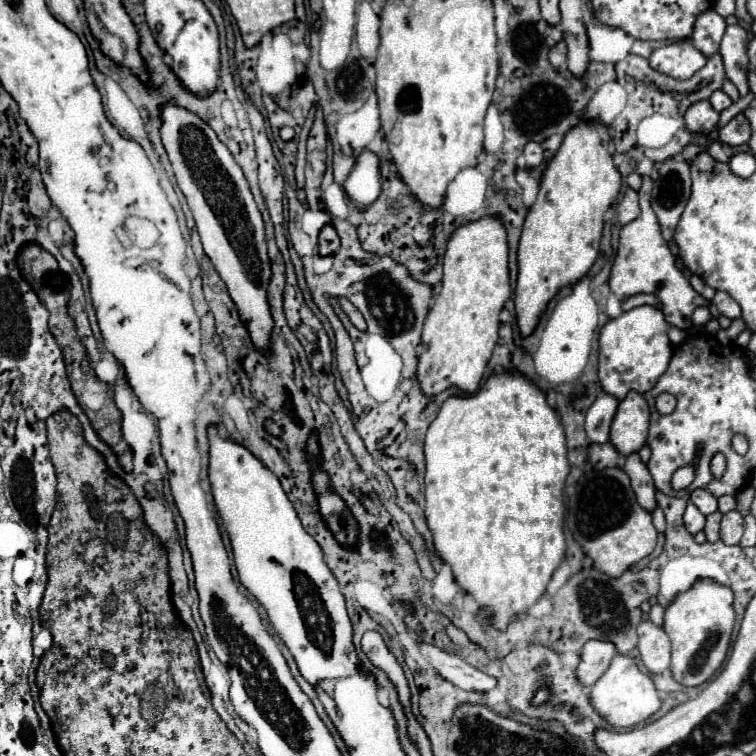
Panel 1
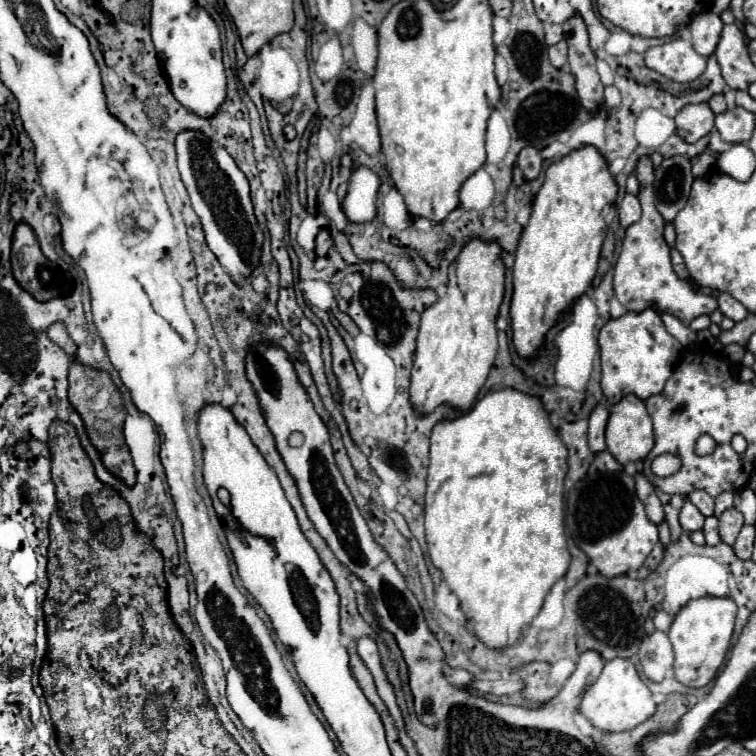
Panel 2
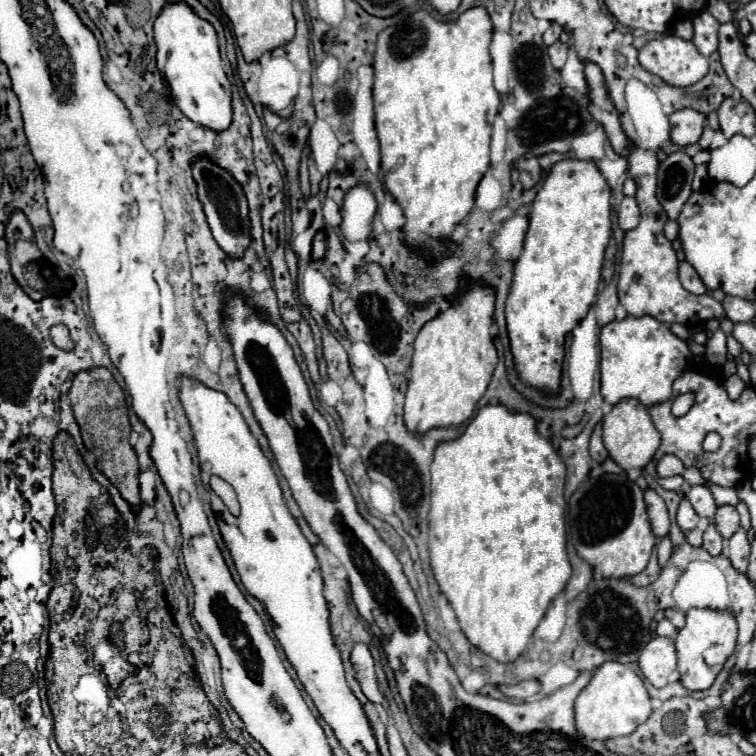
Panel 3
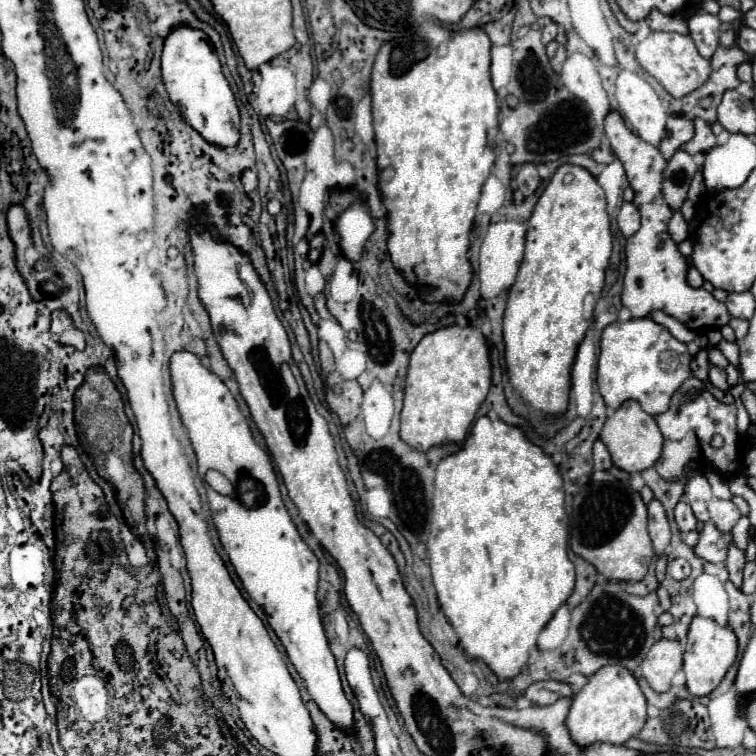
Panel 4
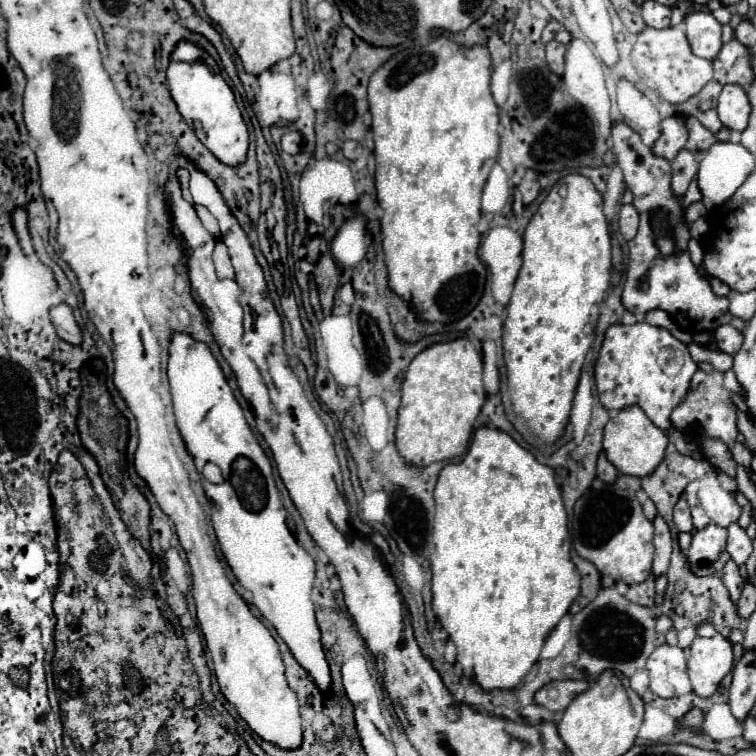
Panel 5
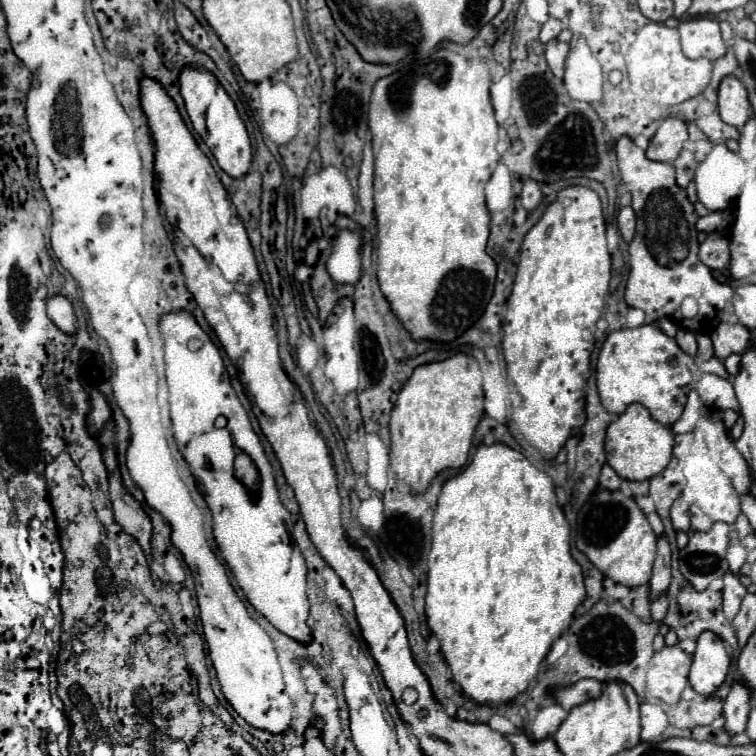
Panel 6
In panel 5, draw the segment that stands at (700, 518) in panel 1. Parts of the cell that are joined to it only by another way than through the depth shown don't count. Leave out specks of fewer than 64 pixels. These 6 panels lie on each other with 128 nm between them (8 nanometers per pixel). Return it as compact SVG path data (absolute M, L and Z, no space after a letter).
M682 496L674 508L674 524L680 532L692 532L692 516L690 516L690 508L688 508L688 502L686 498Z

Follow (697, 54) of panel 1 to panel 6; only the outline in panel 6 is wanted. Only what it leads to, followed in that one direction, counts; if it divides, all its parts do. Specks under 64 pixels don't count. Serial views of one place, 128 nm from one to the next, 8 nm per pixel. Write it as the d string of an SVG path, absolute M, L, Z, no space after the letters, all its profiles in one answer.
M648 22L638 32L636 42L628 48L626 64L630 82L642 92L644 98L650 98L660 106L676 106L698 96L712 78L712 62L708 58L686 58L680 48L678 30L658 22Z

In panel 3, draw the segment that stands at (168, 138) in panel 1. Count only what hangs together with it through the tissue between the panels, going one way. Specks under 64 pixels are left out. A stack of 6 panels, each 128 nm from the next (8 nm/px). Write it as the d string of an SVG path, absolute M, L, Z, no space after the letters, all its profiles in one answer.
M200 156L192 162L192 176L198 190L198 200L204 208L210 232L218 246L226 252L228 258L238 260L248 250L252 238L250 238L250 216L248 216L248 200L244 196L244 190L240 184L236 184L236 178L220 168L216 162L212 162L208 156Z

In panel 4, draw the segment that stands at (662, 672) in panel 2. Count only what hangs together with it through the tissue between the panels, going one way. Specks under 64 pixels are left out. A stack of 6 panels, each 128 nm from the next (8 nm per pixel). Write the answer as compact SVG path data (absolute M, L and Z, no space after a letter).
M658 640L640 664L642 676L656 692L666 692L670 688L672 676L682 668L684 648L678 640Z

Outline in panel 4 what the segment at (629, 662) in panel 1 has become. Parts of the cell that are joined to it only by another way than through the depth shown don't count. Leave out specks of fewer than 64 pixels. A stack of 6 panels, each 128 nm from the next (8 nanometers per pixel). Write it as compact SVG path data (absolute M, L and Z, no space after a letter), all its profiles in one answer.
M608 664L600 668L594 676L590 676L588 684L574 696L566 726L572 740L580 746L588 746L592 742L624 744L628 738L636 736L642 730L646 720L646 696L642 694L634 674L624 666Z

